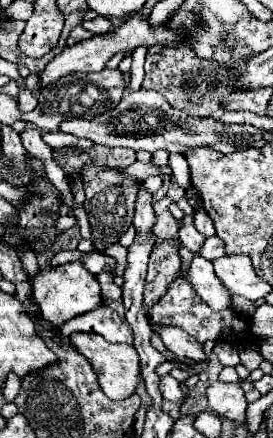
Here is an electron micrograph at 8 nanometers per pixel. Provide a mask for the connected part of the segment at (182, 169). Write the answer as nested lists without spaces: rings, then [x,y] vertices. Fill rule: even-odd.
[[[177,154],[177,156],[171,156],[171,158],[169,158],[169,166],[173,168],[173,178],[175,178],[175,182],[177,182],[181,188],[187,190],[187,188],[191,186],[187,160],[185,160],[181,154]]]

